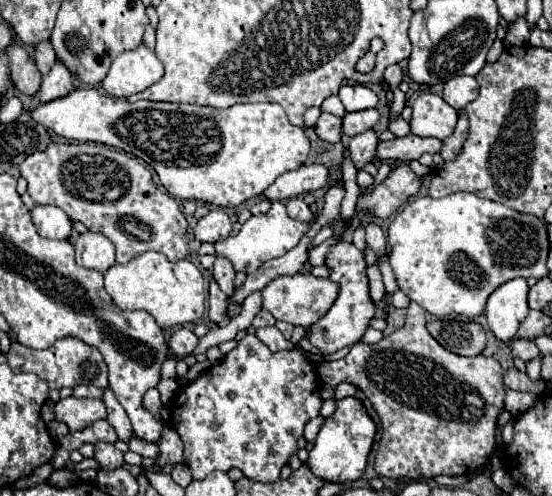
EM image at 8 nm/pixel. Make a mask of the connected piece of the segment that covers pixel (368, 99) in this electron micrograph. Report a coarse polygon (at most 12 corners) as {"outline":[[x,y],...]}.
{"outline":[[362,84],[338,92],[346,112],[376,108],[378,96]]}

